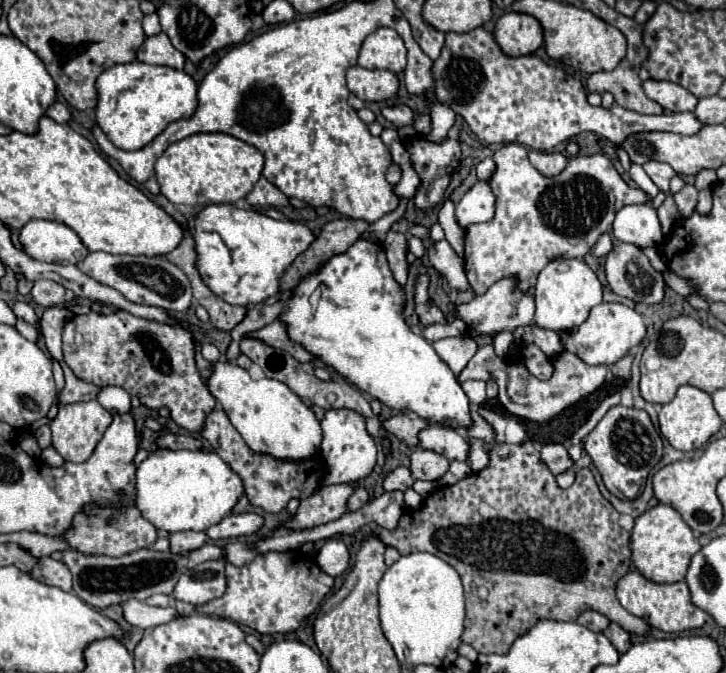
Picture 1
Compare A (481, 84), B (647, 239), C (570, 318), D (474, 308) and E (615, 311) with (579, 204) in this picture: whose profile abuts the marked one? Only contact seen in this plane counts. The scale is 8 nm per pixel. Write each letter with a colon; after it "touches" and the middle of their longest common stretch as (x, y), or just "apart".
A: touches (514, 143)
B: touches (622, 207)
C: touches (548, 263)
D: touches (502, 279)
E: apart

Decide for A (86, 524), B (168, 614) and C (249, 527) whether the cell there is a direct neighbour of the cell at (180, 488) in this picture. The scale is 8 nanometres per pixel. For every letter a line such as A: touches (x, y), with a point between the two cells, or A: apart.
A: touches (144, 517)
B: apart
C: touches (219, 521)

